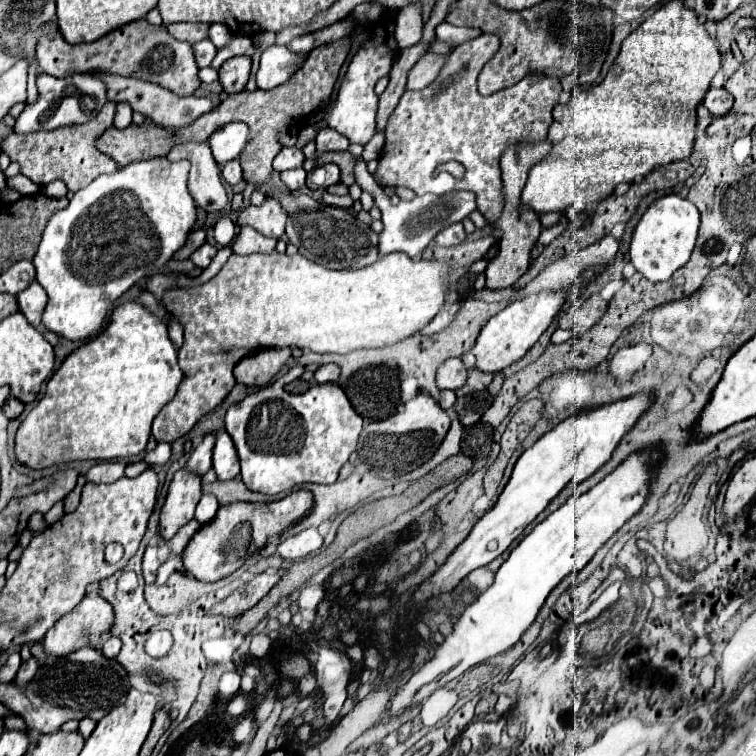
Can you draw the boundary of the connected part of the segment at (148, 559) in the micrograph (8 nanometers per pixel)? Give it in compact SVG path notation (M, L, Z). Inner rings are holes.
M147 546L145 554L143 554L143 578L145 578L145 584L155 582L155 574L157 574L159 566L161 566L161 562L159 562L159 556L157 556L157 546Z

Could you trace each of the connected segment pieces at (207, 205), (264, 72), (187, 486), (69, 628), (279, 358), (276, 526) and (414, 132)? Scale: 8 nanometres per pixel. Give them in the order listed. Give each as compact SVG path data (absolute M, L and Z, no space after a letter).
M205 142L201 144L179 144L167 154L167 160L189 160L189 192L197 206L207 212L221 212L227 206L227 192L221 182L217 162L211 158L211 150Z
M269 46L261 54L261 66L255 74L259 90L271 90L287 82L303 64L307 54L291 52L287 46Z
M177 470L169 482L167 498L159 516L159 534L171 540L177 530L193 518L195 506L201 498L201 476L189 470Z
M85 594L83 602L79 602L69 614L61 616L59 622L55 622L55 626L49 628L49 632L45 634L45 640L43 640L45 654L63 656L63 654L69 654L71 650L83 648L83 646L99 648L99 638L103 632L109 632L111 622L113 622L111 604L105 598L101 598L99 594Z
M289 348L281 350L259 350L255 356L241 360L235 366L235 380L245 386L267 386L281 366L291 358Z
M295 490L289 496L275 502L233 502L221 506L215 518L203 524L189 544L185 546L181 558L185 572L201 582L217 582L235 570L239 570L249 556L259 552L269 538L279 536L285 528L299 522L313 506L309 490Z
M481 34L475 40L463 42L457 48L453 48L447 54L447 60L439 72L439 76L423 90L411 92L407 90L401 96L401 102L389 116L387 128L385 128L385 146L379 156L379 166L375 170L377 184L381 186L405 186L411 188L417 196L433 192L441 194L443 188L439 188L439 182L435 180L433 172L439 164L455 160L465 166L465 178L455 180L451 190L473 190L477 194L477 210L485 216L487 224L495 222L501 216L503 210L503 180L501 180L501 168L499 158L501 154L515 142L541 142L547 138L549 126L553 122L553 108L559 104L561 94L561 82L555 76L537 76L529 74L511 88L503 88L495 92L493 96L481 96L477 92L477 74L481 68L495 56L499 50L499 38L495 34Z

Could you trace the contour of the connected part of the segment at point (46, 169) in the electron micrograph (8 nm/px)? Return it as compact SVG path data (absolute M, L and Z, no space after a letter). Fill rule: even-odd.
M107 102L107 106L103 106L103 110L85 124L61 126L57 130L37 130L29 134L11 132L1 142L1 152L5 152L11 158L11 162L19 162L21 174L27 176L31 182L45 186L51 180L63 180L69 192L77 192L83 186L91 184L93 178L101 174L111 174L117 170L117 164L105 154L101 154L99 150L95 150L93 146L95 138L103 134L107 126L113 124L113 116L115 116L115 104Z

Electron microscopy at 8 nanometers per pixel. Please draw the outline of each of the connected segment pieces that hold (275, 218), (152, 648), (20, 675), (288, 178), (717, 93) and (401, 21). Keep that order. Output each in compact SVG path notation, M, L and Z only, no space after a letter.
M265 198L261 206L247 206L245 210L239 212L239 220L237 220L239 226L251 226L263 236L275 240L281 238L281 234L285 232L285 222L287 222L287 214L283 212L283 208L275 198Z
M167 630L155 632L155 634L147 640L145 650L147 650L147 654L153 654L155 658L161 658L161 654L167 654L167 652L169 652L171 642L173 642L173 638L171 638L171 634L167 634Z
M31 656L29 660L25 660L25 662L21 664L19 672L17 672L17 678L15 678L17 684L19 684L19 686L25 686L25 684L35 676L37 668L39 668L39 660L37 660L35 656Z
M295 168L295 170L287 170L287 172L281 172L281 180L285 182L285 186L293 192L293 190L299 190L305 186L305 178L307 178L307 172L303 168Z
M709 88L709 92L703 98L703 104L715 116L727 114L727 110L731 110L733 106L733 96L725 88Z
M413 2L407 4L407 8L399 10L397 16L397 28L395 28L395 40L401 50L415 46L415 42L421 40L423 20L421 20L421 4Z

